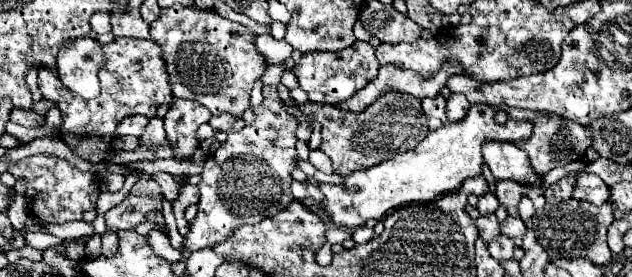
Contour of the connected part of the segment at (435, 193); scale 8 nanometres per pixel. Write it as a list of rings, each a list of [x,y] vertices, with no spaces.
[[[483,103],[471,105],[465,119],[457,123],[445,123],[445,127],[437,131],[429,131],[429,135],[407,153],[399,153],[389,161],[383,161],[371,169],[355,171],[345,175],[343,185],[319,185],[325,195],[323,207],[329,213],[331,221],[339,227],[359,227],[365,225],[367,219],[381,221],[387,213],[403,205],[411,203],[427,203],[437,199],[443,193],[457,191],[467,177],[481,175],[483,155],[481,145],[485,141],[519,141],[527,139],[533,131],[533,123],[529,119],[513,119],[507,117],[507,123],[497,123],[497,107],[489,107]]]

